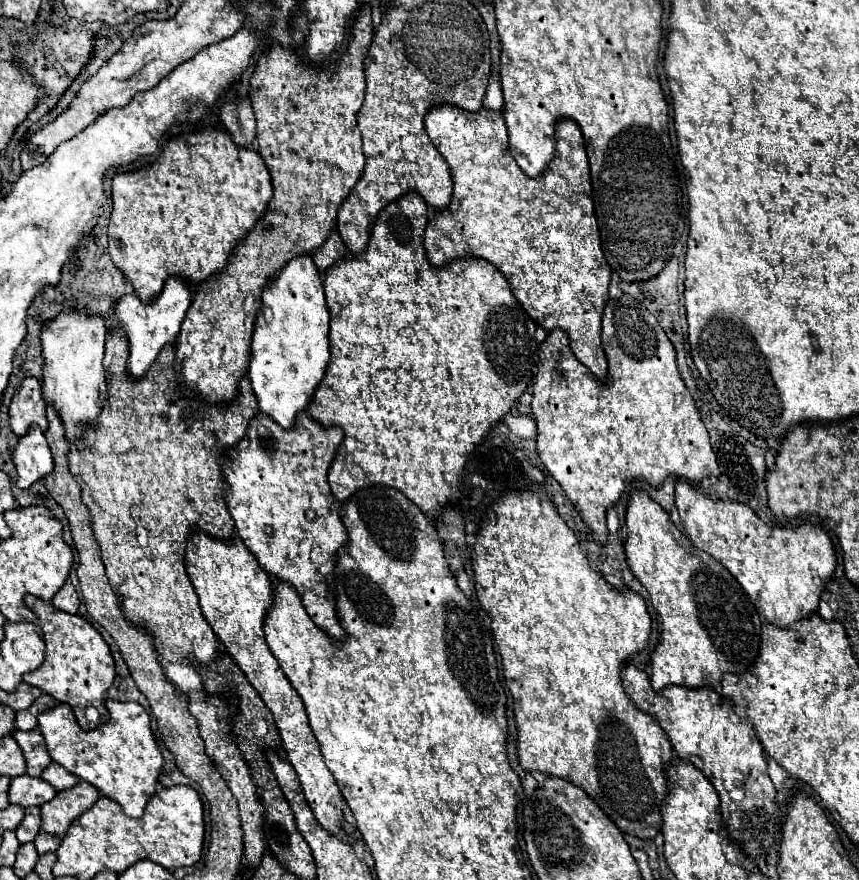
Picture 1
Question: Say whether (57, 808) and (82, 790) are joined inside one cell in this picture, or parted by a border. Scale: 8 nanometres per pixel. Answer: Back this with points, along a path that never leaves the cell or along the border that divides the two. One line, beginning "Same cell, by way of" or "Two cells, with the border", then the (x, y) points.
Same cell, by way of (72, 793)

